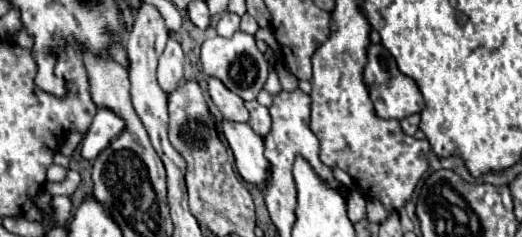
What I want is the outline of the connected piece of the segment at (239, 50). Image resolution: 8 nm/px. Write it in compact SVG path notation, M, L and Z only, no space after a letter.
M236 31L230 39L224 39L224 37L218 37L218 35L206 39L202 43L200 63L202 63L202 69L208 77L220 79L232 93L240 95L244 101L258 97L260 89L266 83L268 71L270 71L266 57L258 51L258 47L254 43L254 37L248 35L248 33L242 33L242 31Z

